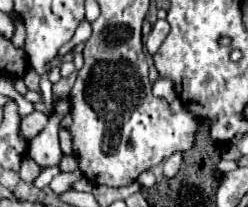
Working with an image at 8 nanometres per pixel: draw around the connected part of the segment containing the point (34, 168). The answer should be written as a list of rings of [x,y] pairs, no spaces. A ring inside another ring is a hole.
[[[24,160],[22,162],[22,168],[20,168],[20,178],[24,180],[24,182],[34,182],[36,180],[36,176],[42,172],[42,168],[36,164],[36,162],[32,162],[32,160]]]

